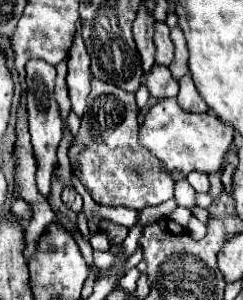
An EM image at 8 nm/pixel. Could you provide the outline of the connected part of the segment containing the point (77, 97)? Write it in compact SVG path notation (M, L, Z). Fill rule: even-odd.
M81 33L75 35L69 59L67 59L67 87L69 87L69 97L71 97L71 107L73 111L83 117L85 111L85 101L89 95L89 81L91 81L91 69L89 69L89 53L85 49Z

